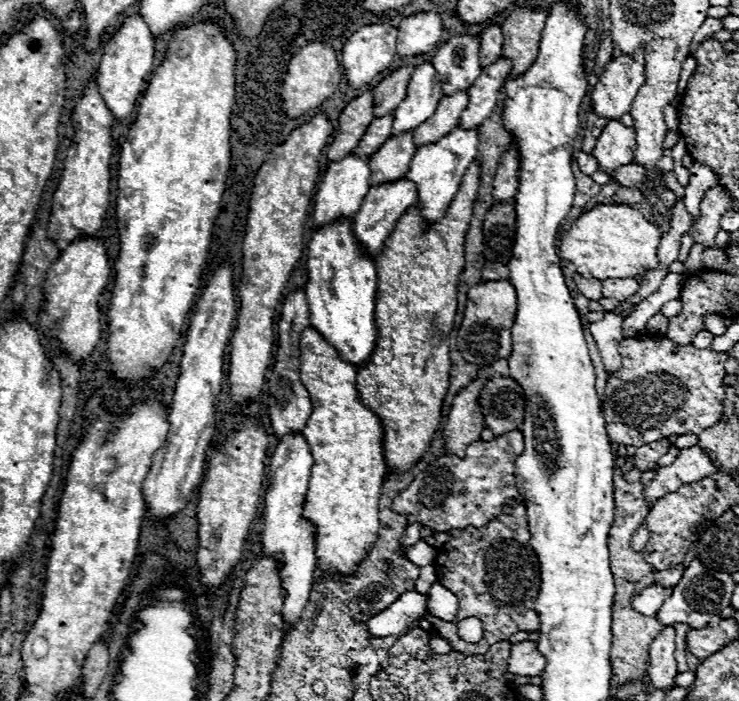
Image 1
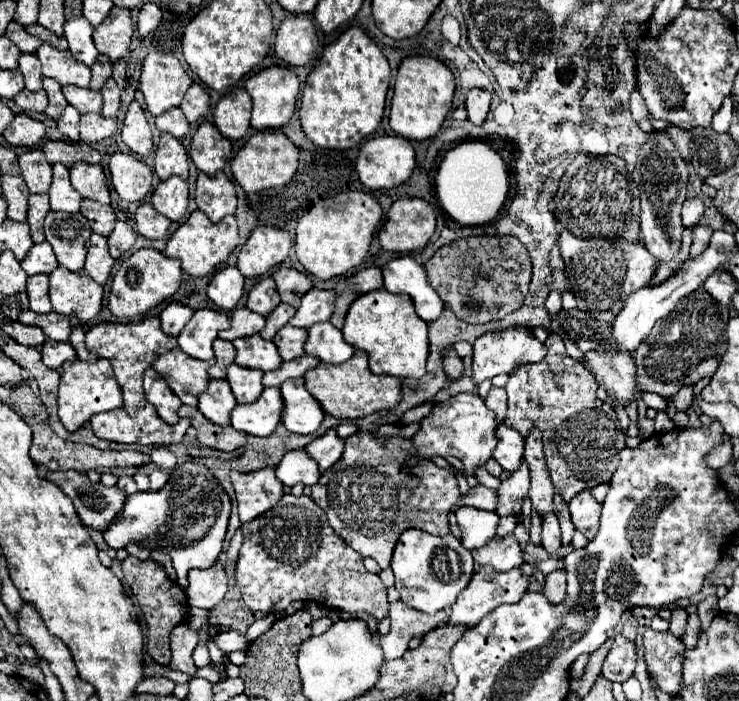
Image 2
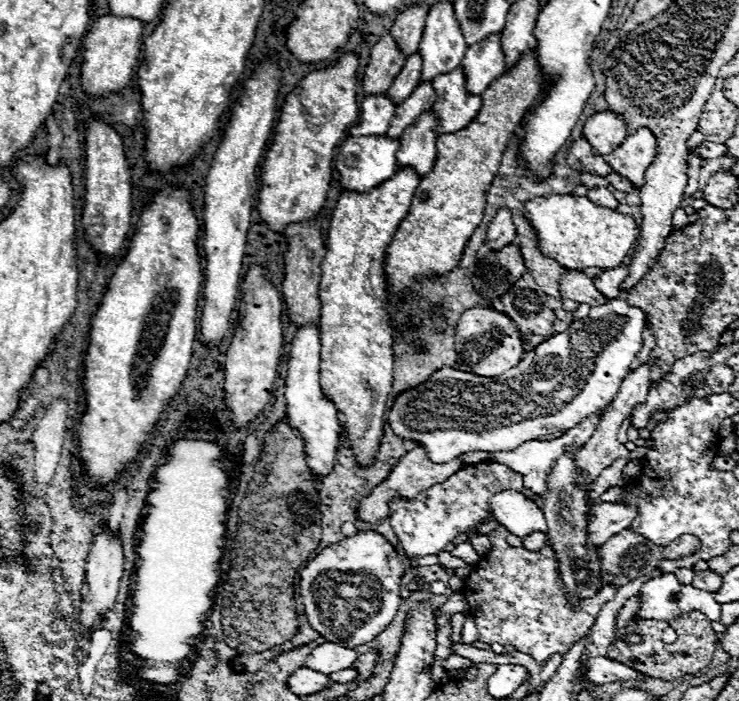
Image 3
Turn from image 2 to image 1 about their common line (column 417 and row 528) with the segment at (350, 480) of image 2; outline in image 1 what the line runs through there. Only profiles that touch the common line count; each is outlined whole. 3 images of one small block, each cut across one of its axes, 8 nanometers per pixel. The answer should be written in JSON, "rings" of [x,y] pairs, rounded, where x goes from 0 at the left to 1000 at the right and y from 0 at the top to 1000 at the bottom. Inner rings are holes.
{"rings":[[[687,716],[682,722],[682,748],[668,739],[650,753],[641,750],[633,750],[628,756],[612,753],[606,756],[606,762],[609,770],[593,785],[593,793],[587,799],[590,827],[620,853],[622,870],[617,876],[617,887],[641,879],[652,887],[655,896],[652,913],[633,919],[620,907],[617,887],[601,887],[579,876],[576,884],[601,913],[606,913],[609,924],[631,936],[658,933],[666,919],[687,913],[701,899],[709,902],[728,899],[731,884],[723,870],[723,859],[731,847],[731,802],[717,779],[717,759],[709,719]],[[658,830],[666,830],[666,839]]]}

